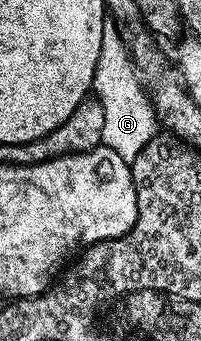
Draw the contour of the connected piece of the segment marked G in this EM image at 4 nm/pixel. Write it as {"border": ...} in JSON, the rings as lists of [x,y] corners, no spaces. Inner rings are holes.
{"border":[[[111,24],[104,25],[103,39],[101,40],[101,56],[97,60],[95,73],[94,93],[105,110],[105,124],[102,125],[102,145],[113,148],[117,156],[121,156],[129,164],[135,161],[136,156],[149,144],[149,140],[157,137],[161,122],[151,102],[151,95],[145,89],[131,60],[129,47],[124,35],[118,34]]]}

